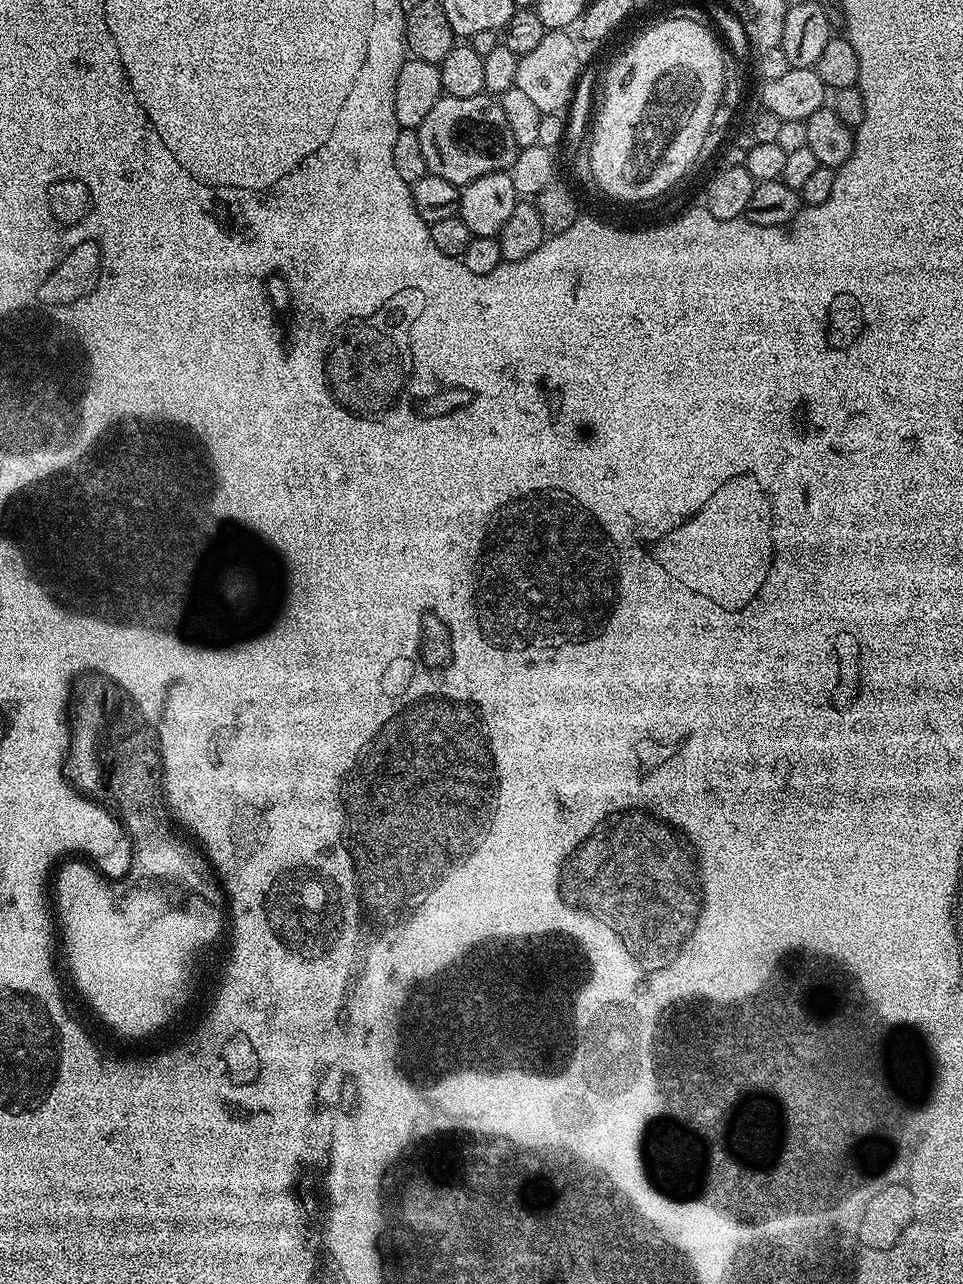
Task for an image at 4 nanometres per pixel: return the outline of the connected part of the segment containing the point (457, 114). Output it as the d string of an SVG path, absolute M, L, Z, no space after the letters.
M481 94L474 98L441 96L438 102L434 102L430 114L426 114L426 118L422 118L418 131L422 155L429 173L438 178L446 178L446 182L457 186L474 182L486 174L505 171L511 168L512 163L516 161L518 149L514 142L514 134L510 134L510 126L506 122L506 116L502 114L499 99L488 94Z

